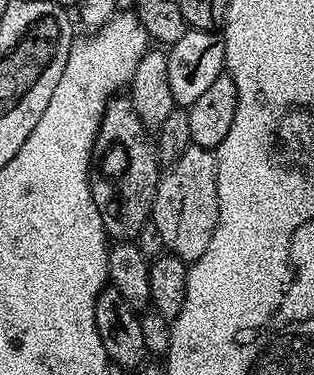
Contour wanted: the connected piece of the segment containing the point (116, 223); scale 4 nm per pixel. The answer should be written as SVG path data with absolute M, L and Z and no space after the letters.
M115 96L106 106L102 128L94 143L94 158L96 161L90 172L90 191L100 212L102 227L111 239L137 239L154 212L160 163L155 139L140 116L136 116L136 108L129 96Z

